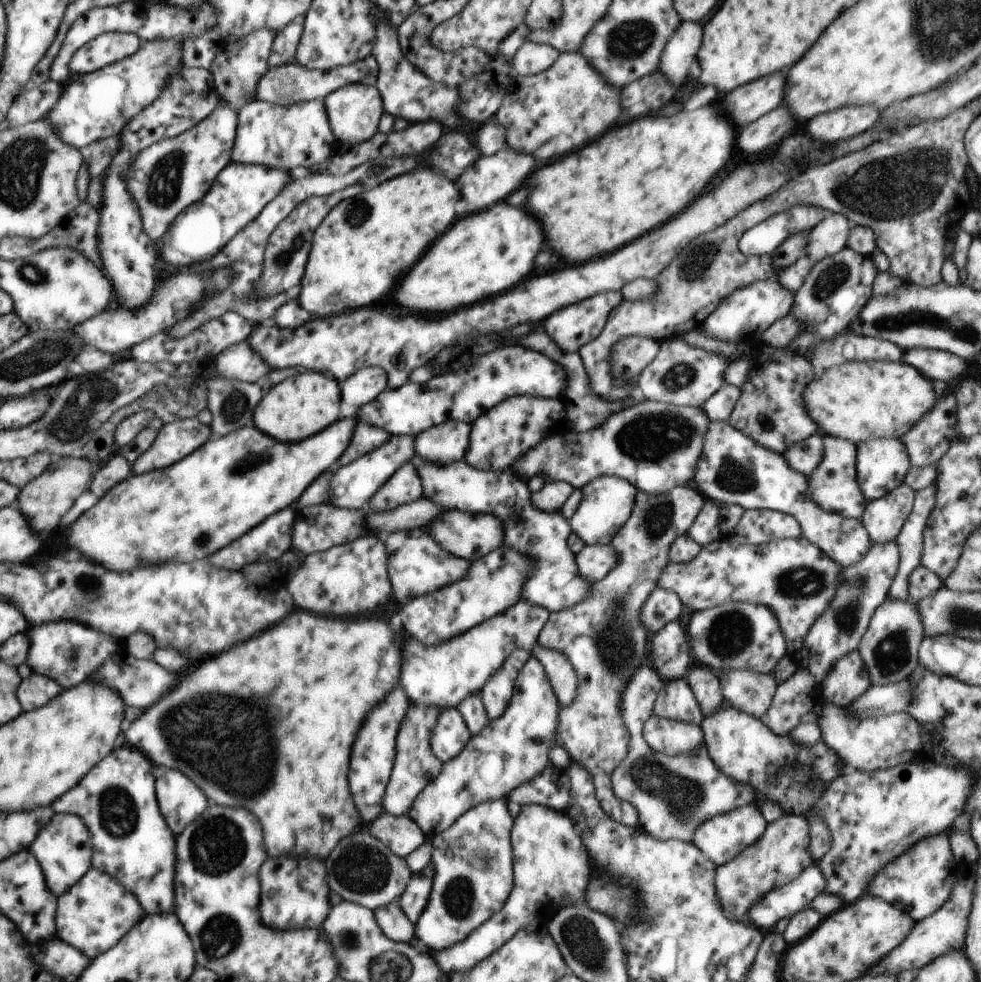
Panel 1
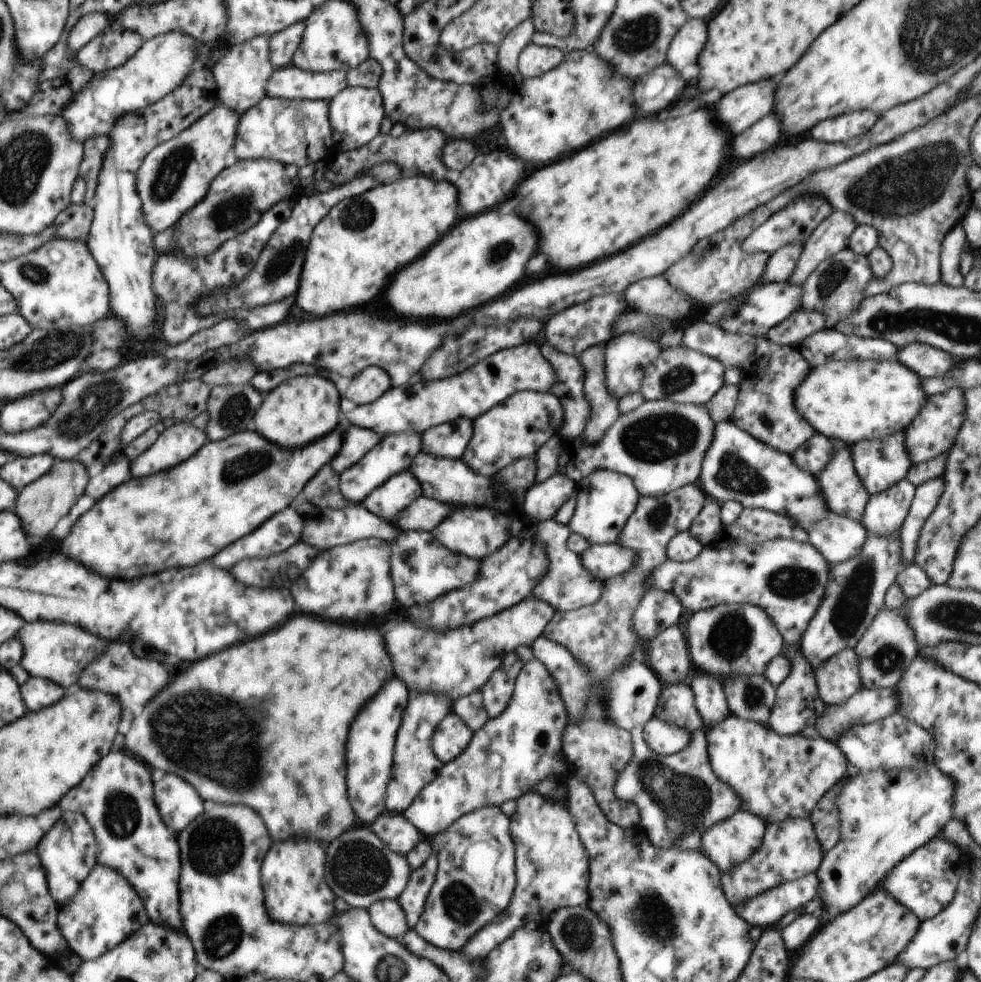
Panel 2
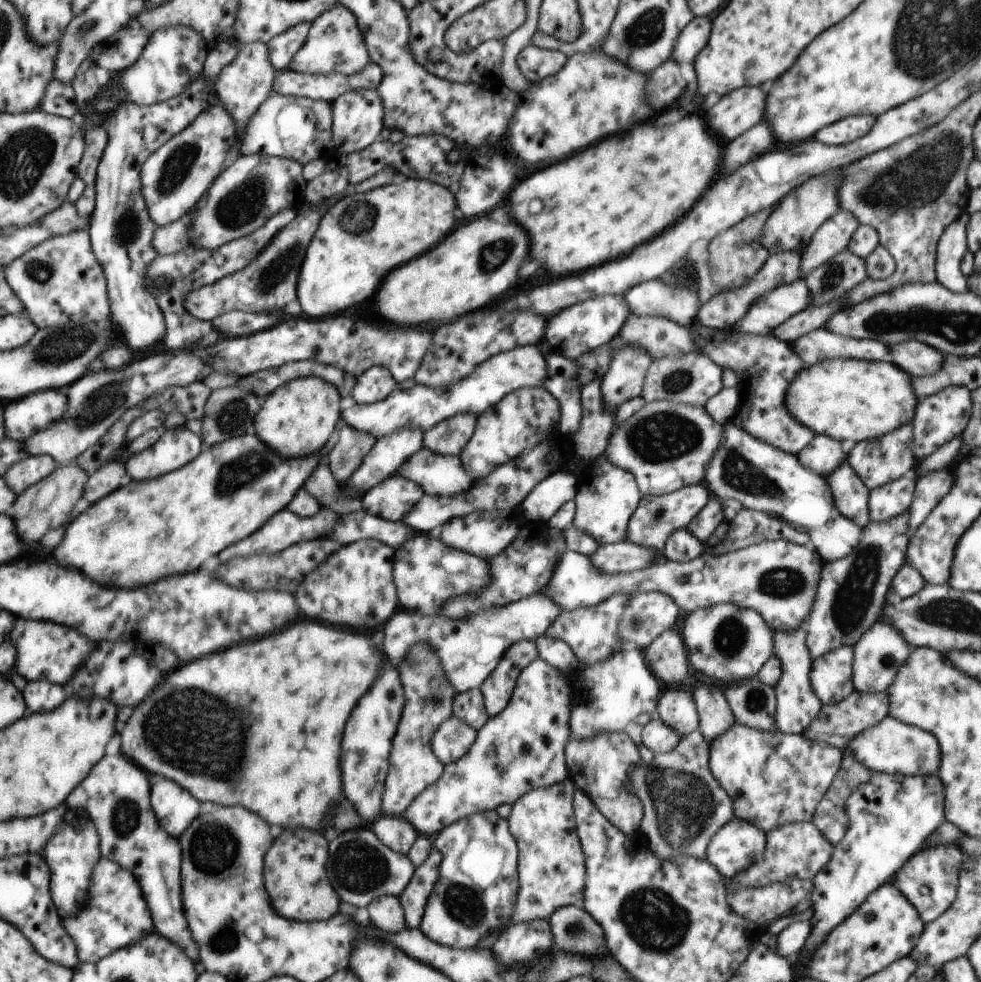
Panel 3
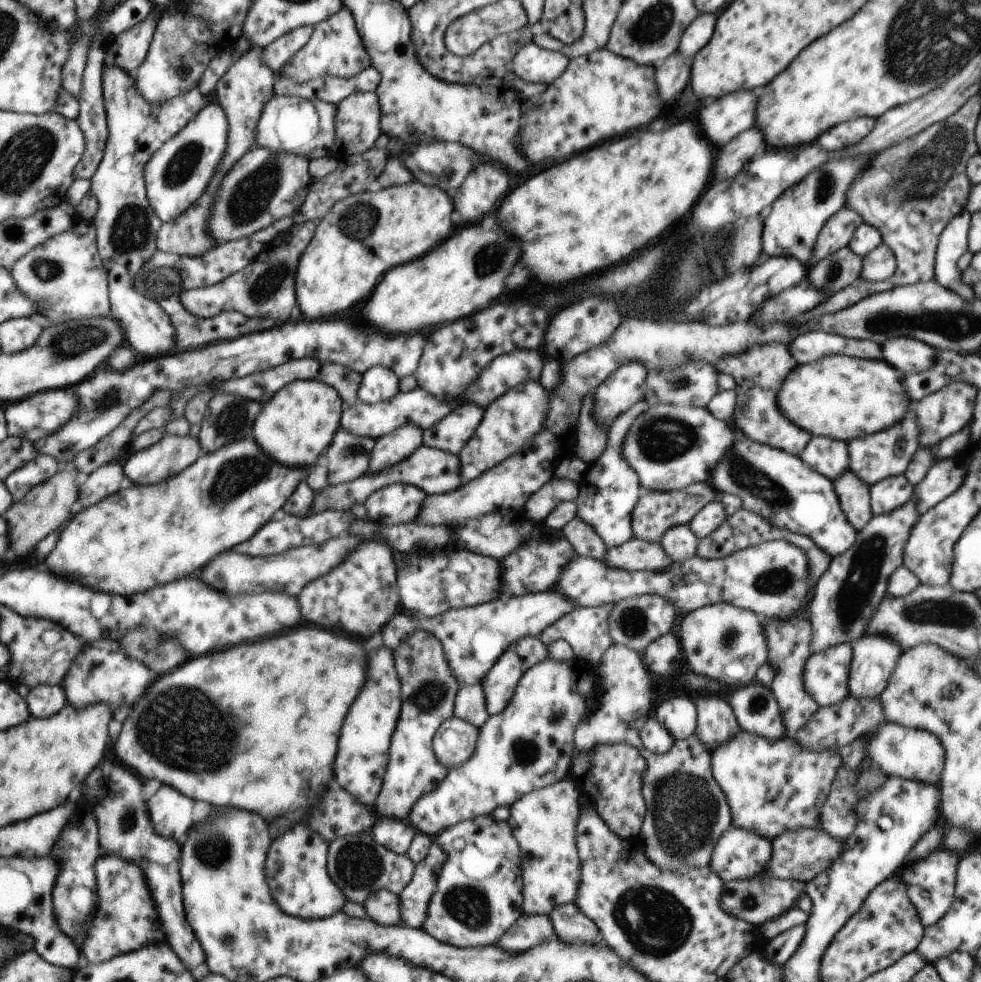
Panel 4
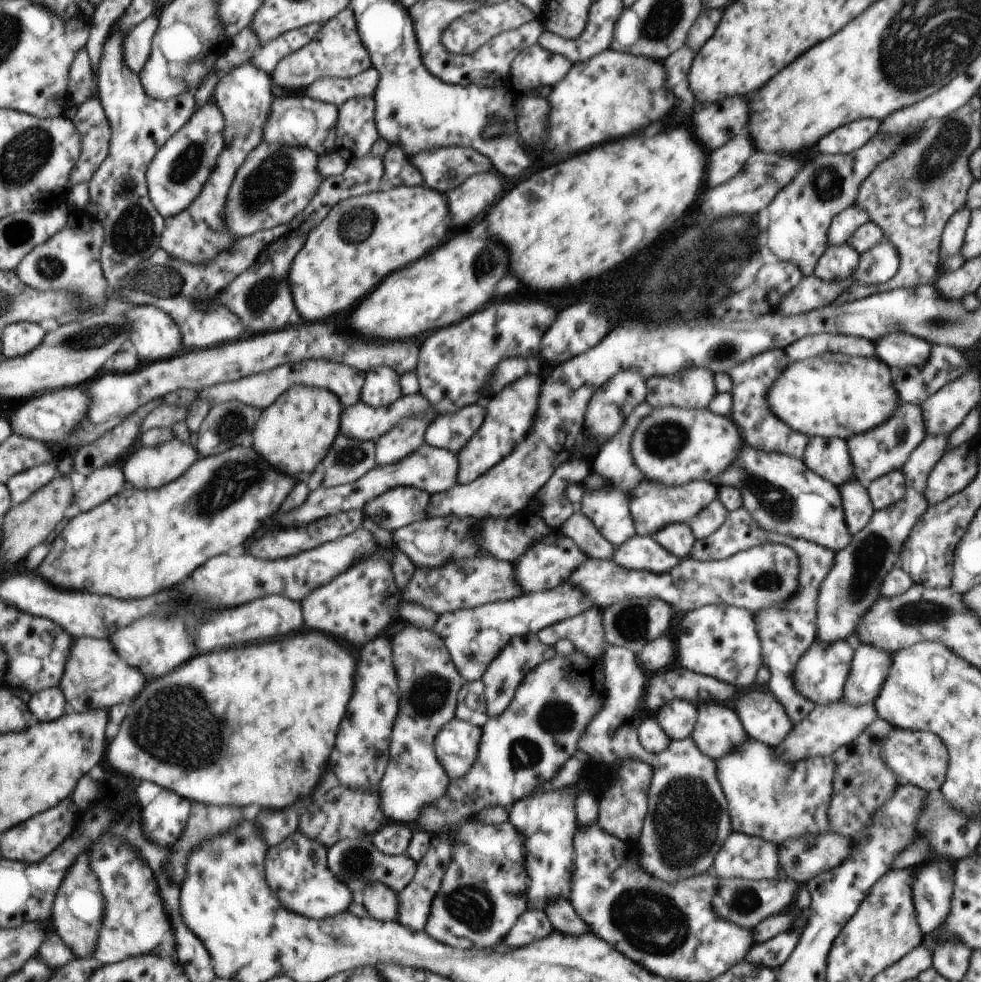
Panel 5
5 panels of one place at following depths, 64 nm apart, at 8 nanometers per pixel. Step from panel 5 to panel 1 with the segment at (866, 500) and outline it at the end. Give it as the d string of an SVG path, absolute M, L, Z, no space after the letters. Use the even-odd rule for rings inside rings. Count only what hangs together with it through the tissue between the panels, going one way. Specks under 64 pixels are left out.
M825 435L824 458L808 478L808 494L822 510L860 520L867 501L857 481L856 456L857 450L854 442Z

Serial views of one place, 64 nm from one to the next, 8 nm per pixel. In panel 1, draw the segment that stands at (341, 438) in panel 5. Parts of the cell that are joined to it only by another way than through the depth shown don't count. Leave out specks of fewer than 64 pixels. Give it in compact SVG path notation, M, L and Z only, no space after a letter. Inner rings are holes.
M358 423L356 428L354 428L348 448L344 450L344 454L342 454L342 458L340 458L340 462L342 462L342 464L350 464L352 460L356 460L368 454L368 452L374 450L374 448L382 446L382 444L390 438L390 435L386 430L382 430L382 428Z

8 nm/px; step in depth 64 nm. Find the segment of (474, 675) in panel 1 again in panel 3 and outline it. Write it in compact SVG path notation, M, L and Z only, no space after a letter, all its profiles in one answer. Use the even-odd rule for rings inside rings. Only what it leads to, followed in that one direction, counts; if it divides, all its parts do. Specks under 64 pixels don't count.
M542 592L534 593L528 598L516 600L506 608L494 608L472 616L470 620L442 618L442 616L422 616L416 612L394 614L384 626L384 652L388 660L398 666L406 660L406 654L416 642L428 642L442 664L446 680L452 684L456 693L468 692L480 688L486 677L498 666L498 662L507 648L520 640L536 640L544 635L546 629L560 616L562 608Z

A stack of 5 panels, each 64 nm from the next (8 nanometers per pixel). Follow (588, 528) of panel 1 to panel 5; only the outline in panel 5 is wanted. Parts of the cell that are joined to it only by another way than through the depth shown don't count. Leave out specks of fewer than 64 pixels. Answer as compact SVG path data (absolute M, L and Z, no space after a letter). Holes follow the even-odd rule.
M647 402L636 406L634 412L632 412L632 416L628 416L626 422L622 424L620 432L612 440L608 440L604 446L600 447L598 454L591 461L591 469L596 474L602 476L608 486L601 487L598 490L594 490L594 492L585 490L584 496L582 496L582 500L577 506L582 514L585 514L592 520L592 524L594 524L596 530L615 547L619 547L626 540L636 535L633 518L630 514L629 504L630 500L632 500L630 494L644 480L644 476L640 472L640 468L634 464L630 442L632 442L634 432L638 430L638 424L648 414L652 414L652 410L654 410L654 407Z

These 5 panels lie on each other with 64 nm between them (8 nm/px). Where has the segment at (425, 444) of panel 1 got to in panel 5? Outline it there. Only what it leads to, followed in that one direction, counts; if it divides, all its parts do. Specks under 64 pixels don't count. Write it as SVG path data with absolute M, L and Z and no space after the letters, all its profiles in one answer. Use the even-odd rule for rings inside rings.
M485 403L467 406L454 414L437 416L425 432L425 443L456 454L476 434L486 416Z

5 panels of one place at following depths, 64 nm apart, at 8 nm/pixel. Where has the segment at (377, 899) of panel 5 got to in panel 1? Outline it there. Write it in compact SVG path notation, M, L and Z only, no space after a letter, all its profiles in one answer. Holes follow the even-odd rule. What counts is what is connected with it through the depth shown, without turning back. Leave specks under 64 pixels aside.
M394 900L386 906L380 906L374 911L376 924L380 930L396 942L408 943L410 938L414 938L415 924L412 924L404 911L400 908L399 901Z

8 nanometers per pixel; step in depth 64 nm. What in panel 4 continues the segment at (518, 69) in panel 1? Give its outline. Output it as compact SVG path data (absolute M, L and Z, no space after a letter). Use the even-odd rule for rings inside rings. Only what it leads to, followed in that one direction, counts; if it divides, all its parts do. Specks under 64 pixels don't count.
M538 44L521 46L514 55L510 70L524 82L548 84L560 78L570 64L562 52L540 48Z

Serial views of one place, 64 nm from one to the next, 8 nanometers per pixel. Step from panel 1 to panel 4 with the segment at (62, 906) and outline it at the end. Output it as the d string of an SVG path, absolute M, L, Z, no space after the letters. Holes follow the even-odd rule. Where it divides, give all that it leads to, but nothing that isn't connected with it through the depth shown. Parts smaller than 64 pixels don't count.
M102 853L97 858L94 868L98 886L98 908L92 922L88 924L79 954L88 962L100 964L120 954L146 948L146 944L160 940L162 930L158 930L160 926L156 922L156 910L152 906L138 864L124 862L116 854Z

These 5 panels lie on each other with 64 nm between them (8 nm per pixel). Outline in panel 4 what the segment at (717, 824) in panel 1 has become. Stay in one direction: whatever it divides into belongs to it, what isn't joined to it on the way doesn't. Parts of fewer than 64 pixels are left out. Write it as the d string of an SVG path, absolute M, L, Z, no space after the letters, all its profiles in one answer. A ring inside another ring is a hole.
M730 828L712 850L709 867L722 880L761 878L772 858L772 841L744 828Z

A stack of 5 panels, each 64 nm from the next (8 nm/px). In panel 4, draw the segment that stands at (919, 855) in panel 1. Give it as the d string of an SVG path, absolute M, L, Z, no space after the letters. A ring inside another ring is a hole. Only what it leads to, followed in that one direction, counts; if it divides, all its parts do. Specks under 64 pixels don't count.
M934 850L924 860L914 862L914 872L910 870L910 866L906 866L902 870L904 886L908 890L908 896L916 907L918 918L920 918L924 928L934 926L950 910L950 906L954 902L954 892L956 892L954 882L956 882L958 862L960 862L960 856L956 852Z

